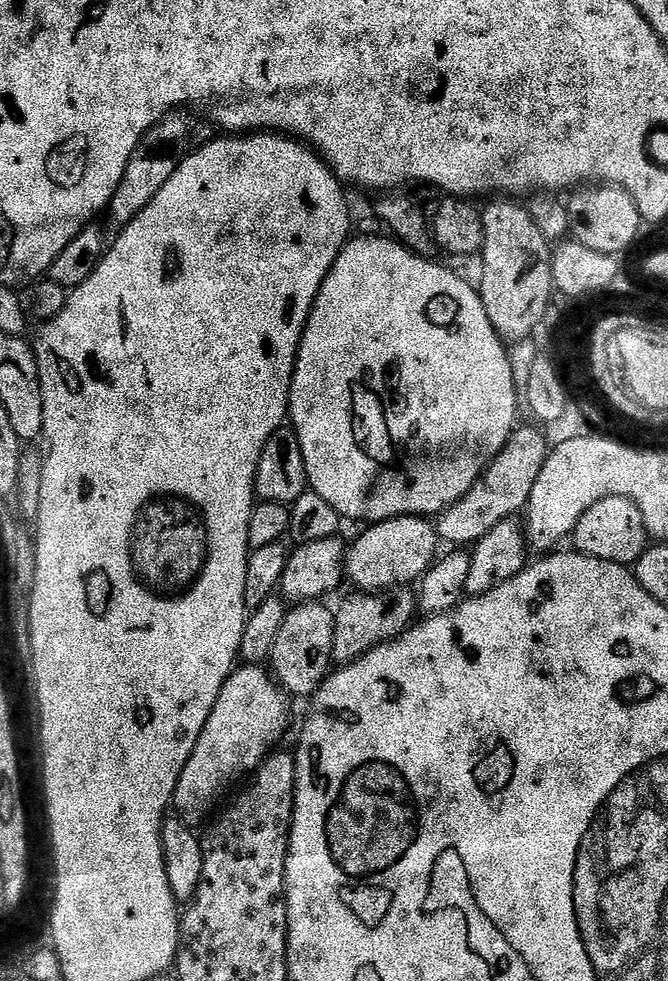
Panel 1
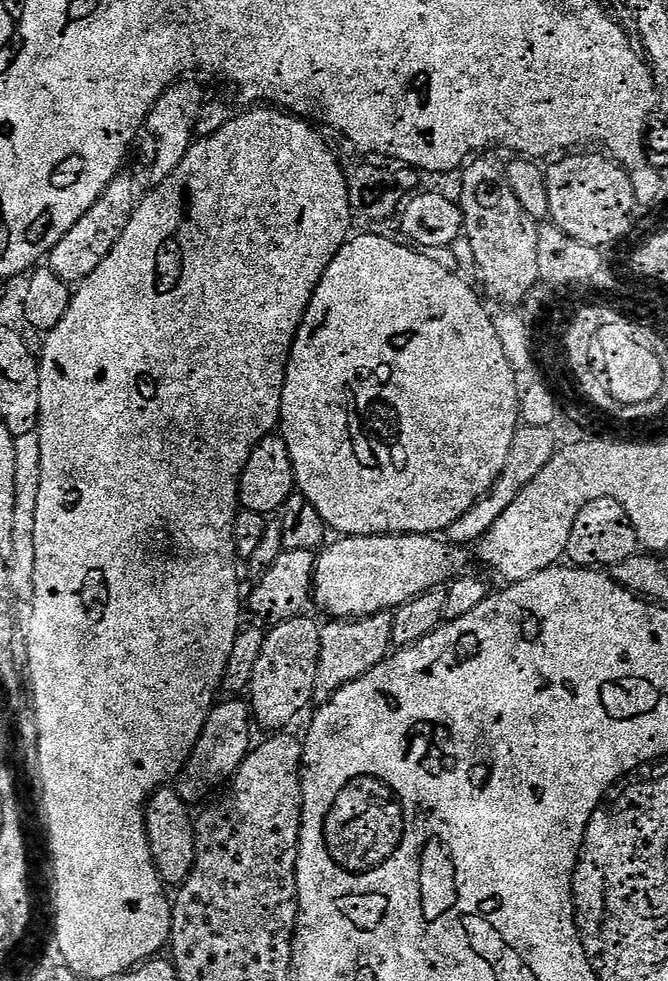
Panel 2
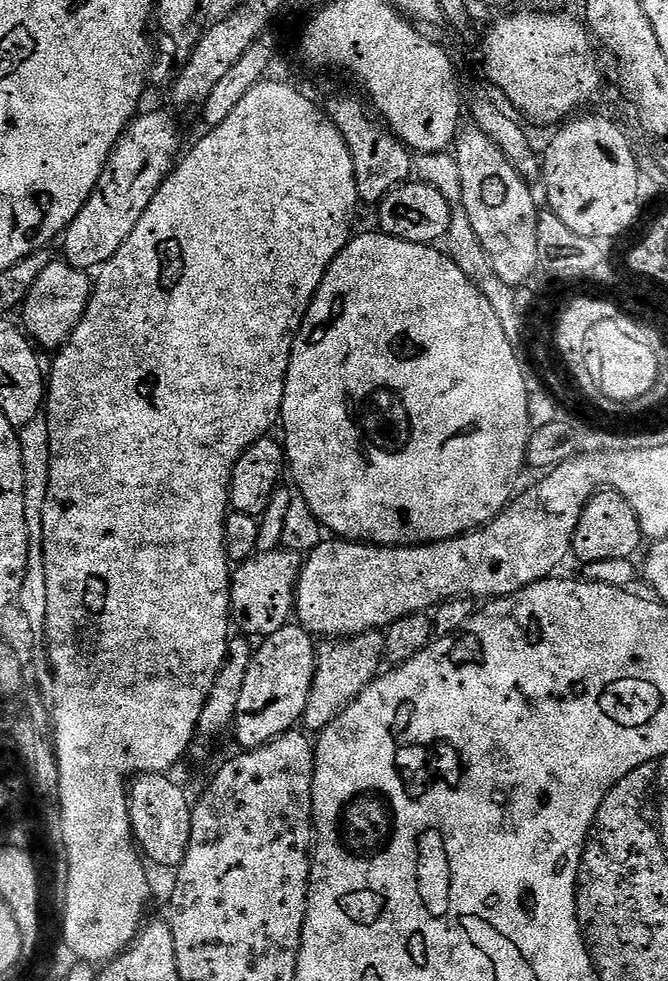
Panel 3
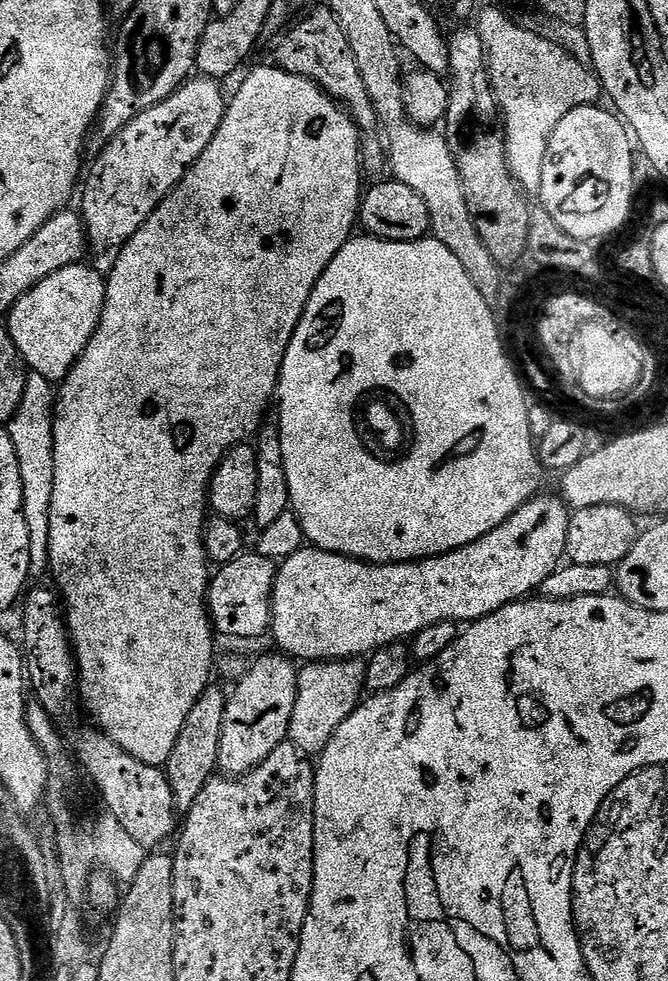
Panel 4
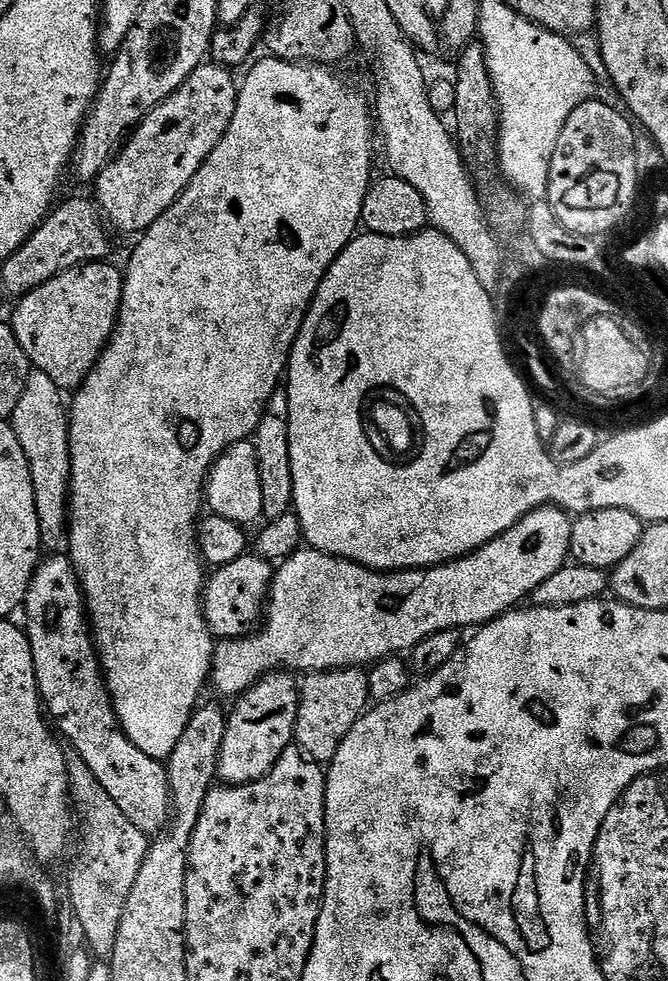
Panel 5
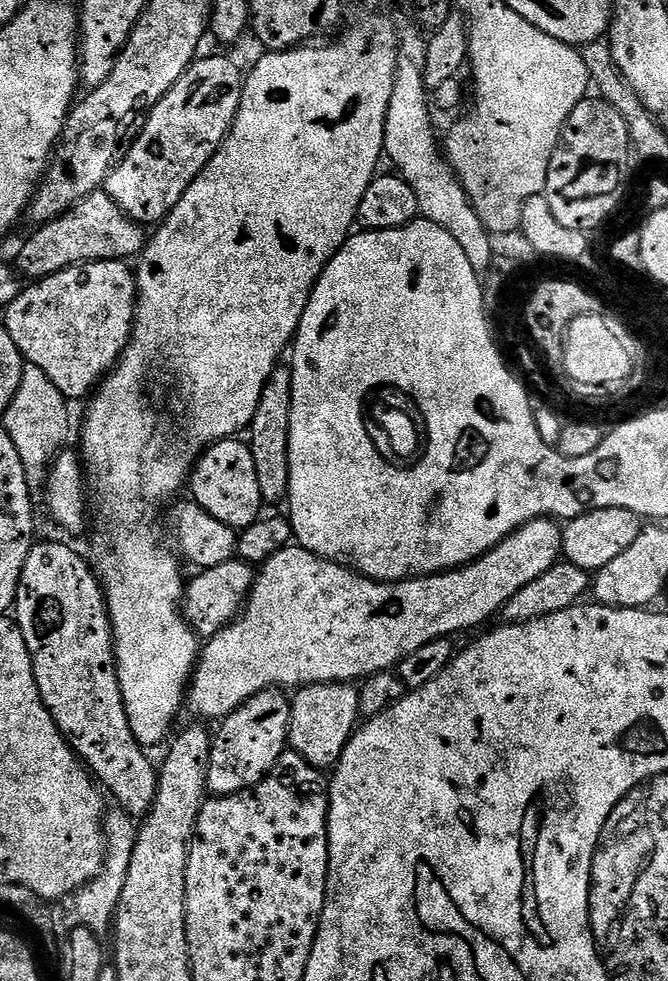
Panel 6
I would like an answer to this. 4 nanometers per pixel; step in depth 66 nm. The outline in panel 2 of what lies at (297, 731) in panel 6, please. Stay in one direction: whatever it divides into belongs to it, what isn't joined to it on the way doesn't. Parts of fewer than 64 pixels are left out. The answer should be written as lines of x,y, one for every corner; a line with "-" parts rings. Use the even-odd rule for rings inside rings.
391,611
361,615
359,618
340,618
322,634
320,654
320,677
316,679
316,691
327,698
342,686
354,682
374,666
378,666
390,655
394,616

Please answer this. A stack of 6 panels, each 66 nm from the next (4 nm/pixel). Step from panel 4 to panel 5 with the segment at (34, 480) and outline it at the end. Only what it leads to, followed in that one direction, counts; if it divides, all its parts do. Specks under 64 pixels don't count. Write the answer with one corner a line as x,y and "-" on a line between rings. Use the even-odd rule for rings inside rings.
33,370
28,374
22,398
18,398
18,406
14,406
14,414
10,418
14,434
30,466
38,518
45,529
52,528
63,520
65,523
66,501
70,496
72,474
72,459
68,449
70,412
64,396
65,393
54,382
54,378
50,378
50,374

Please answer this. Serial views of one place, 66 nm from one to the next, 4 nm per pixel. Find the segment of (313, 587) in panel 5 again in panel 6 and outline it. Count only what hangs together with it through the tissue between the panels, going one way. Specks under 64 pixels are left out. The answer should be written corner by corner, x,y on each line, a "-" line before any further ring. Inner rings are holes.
541,518
532,520
528,524
511,532
505,540
487,549
483,556
476,560
471,560
463,568
453,568
446,572
437,572
435,576
413,576
407,580
371,580
369,576
362,576
350,568
343,568
340,564
335,564
322,557
307,552
299,546
285,546
279,552
265,561
262,567
255,573
252,582
252,593
248,596
248,602
244,606
244,611
236,617
232,623
227,624
218,634
207,637
206,643
201,647
200,654
196,662
196,669
192,672
192,678
186,693
187,711
192,711
194,715
201,716
201,721
216,720
223,721
224,717
229,716
234,709
241,708
254,694
265,692
268,688
277,690
299,690
307,688
310,684
346,684
349,682
360,682
369,676
375,676
378,672
387,672
395,669
395,664
399,660
404,660
407,656
415,654
419,648
427,646
431,640
440,640
443,636
452,636
455,632
464,632
467,628
476,628
479,624
484,624
492,615
499,613
522,586
530,586
534,578
542,578
546,570
550,570
558,563
558,556
552,551
560,548
560,534
562,528
555,519

